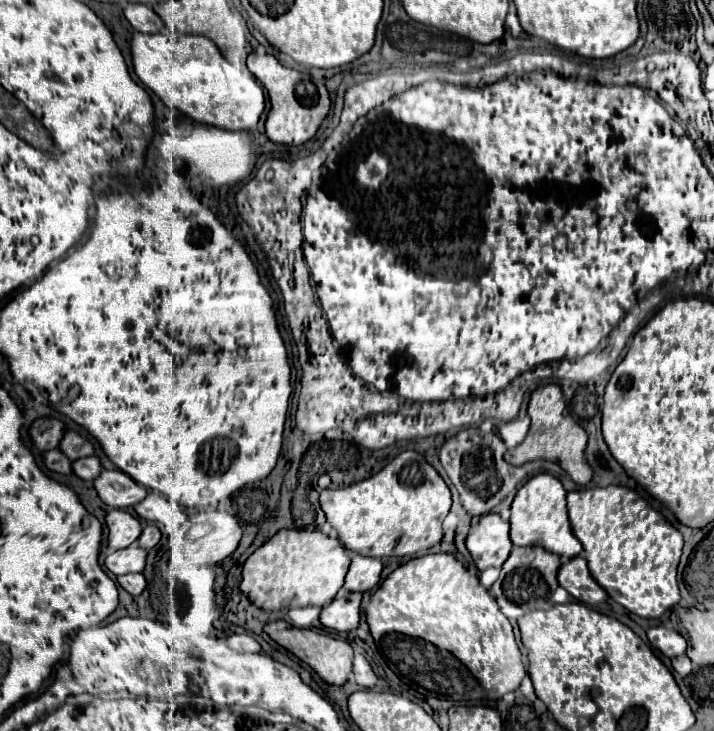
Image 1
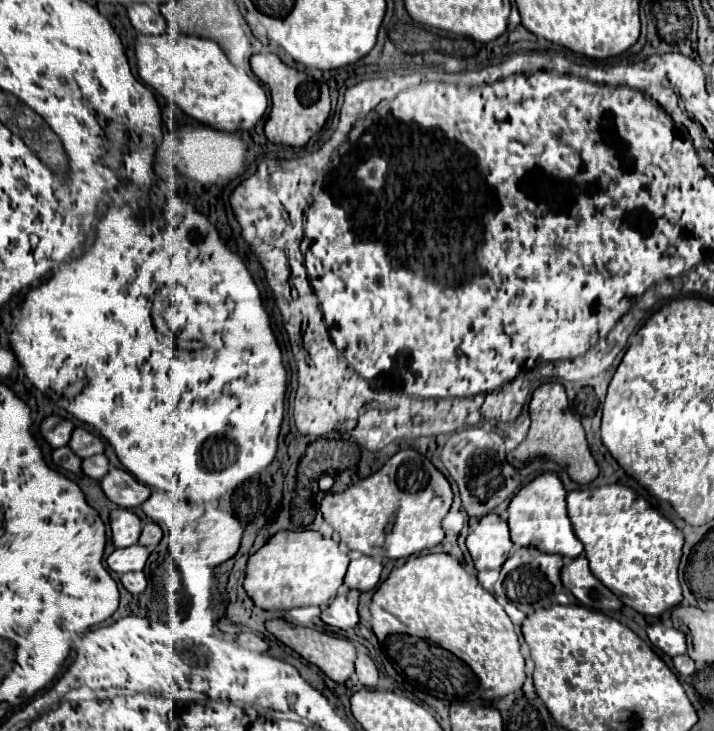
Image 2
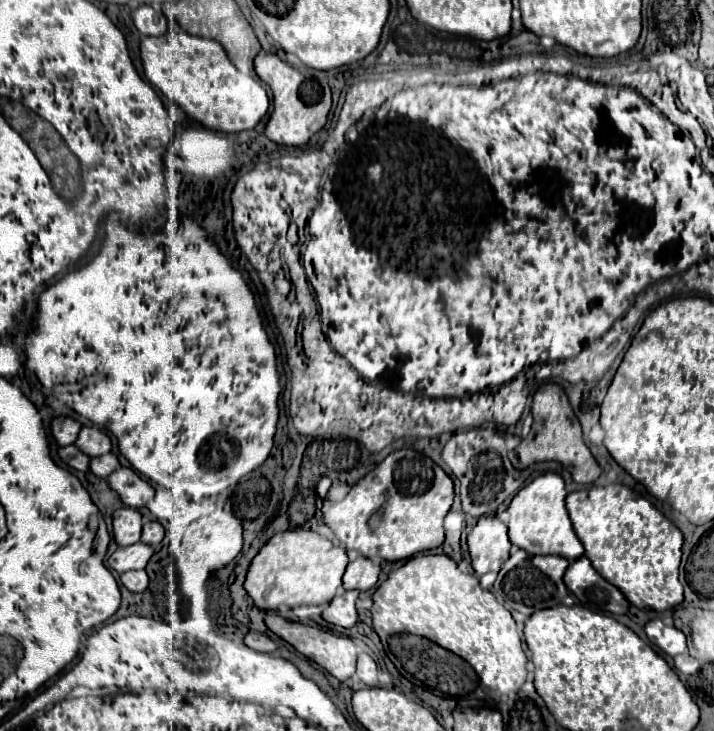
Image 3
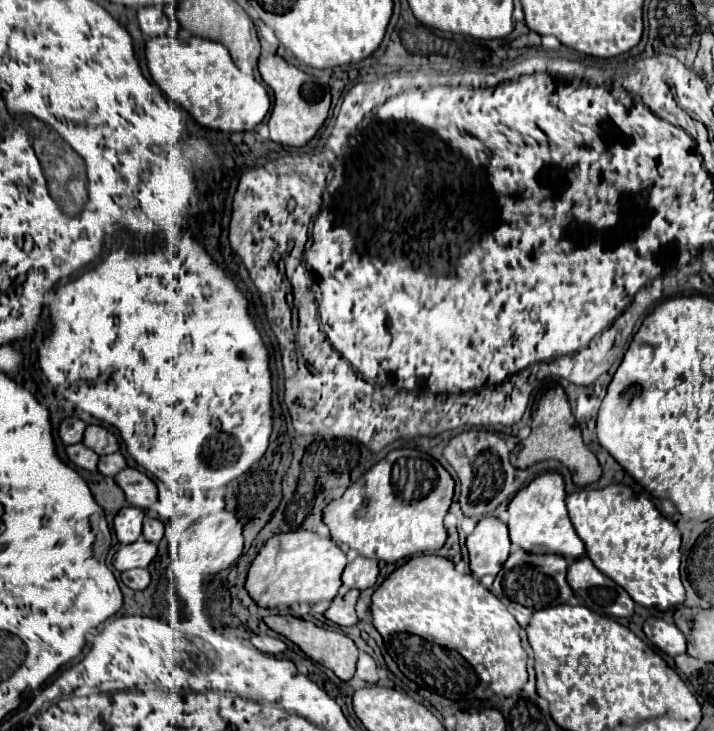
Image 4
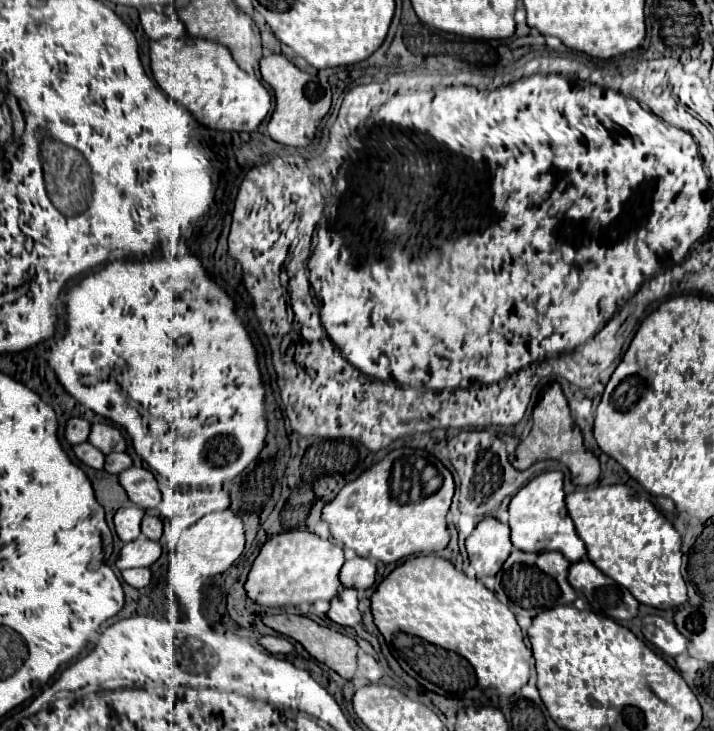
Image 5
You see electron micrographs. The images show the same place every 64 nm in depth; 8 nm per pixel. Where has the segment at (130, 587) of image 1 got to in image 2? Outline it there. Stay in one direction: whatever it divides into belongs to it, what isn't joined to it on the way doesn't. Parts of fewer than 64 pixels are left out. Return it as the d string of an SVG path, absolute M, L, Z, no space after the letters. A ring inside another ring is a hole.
M128 572L128 574L122 574L120 576L120 582L122 582L122 586L130 594L140 594L146 588L146 576L144 576L144 572Z

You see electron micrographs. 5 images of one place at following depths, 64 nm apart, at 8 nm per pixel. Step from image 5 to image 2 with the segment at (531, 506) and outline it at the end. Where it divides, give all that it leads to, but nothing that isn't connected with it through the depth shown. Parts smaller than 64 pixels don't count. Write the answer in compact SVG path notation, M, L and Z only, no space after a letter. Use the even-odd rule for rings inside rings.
M542 474L536 480L528 482L520 492L512 498L508 506L508 528L510 538L516 546L524 548L536 548L540 552L552 552L560 554L566 560L574 560L582 554L582 544L574 536L574 530L570 526L570 520L566 516L566 490L558 476L554 474Z

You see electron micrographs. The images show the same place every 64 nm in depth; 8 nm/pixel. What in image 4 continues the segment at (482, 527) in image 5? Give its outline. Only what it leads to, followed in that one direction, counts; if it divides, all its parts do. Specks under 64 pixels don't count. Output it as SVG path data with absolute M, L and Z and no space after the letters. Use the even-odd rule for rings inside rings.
M484 516L476 530L466 538L472 572L482 578L486 574L496 576L510 554L508 526L498 518Z

